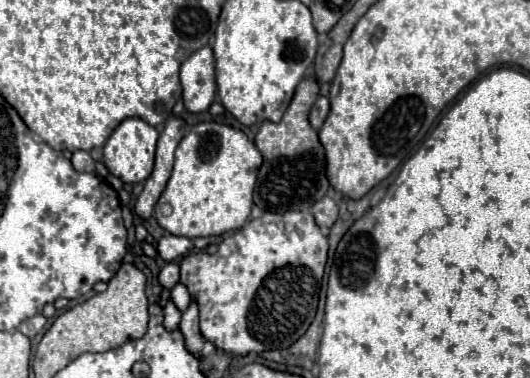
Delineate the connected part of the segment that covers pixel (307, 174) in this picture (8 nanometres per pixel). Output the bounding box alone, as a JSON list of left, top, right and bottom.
[253,79,329,213]

